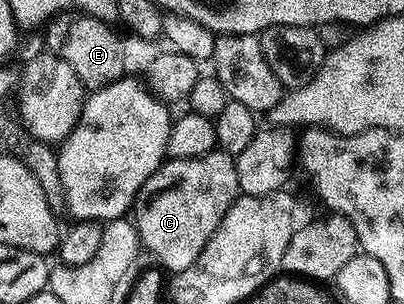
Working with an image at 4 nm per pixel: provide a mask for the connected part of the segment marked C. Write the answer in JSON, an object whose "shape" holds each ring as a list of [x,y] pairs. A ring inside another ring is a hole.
{"shape":[[[218,148],[200,158],[164,161],[159,170],[149,176],[133,207],[133,221],[139,230],[142,249],[146,253],[148,250],[164,271],[192,269],[239,195],[234,157]]]}

